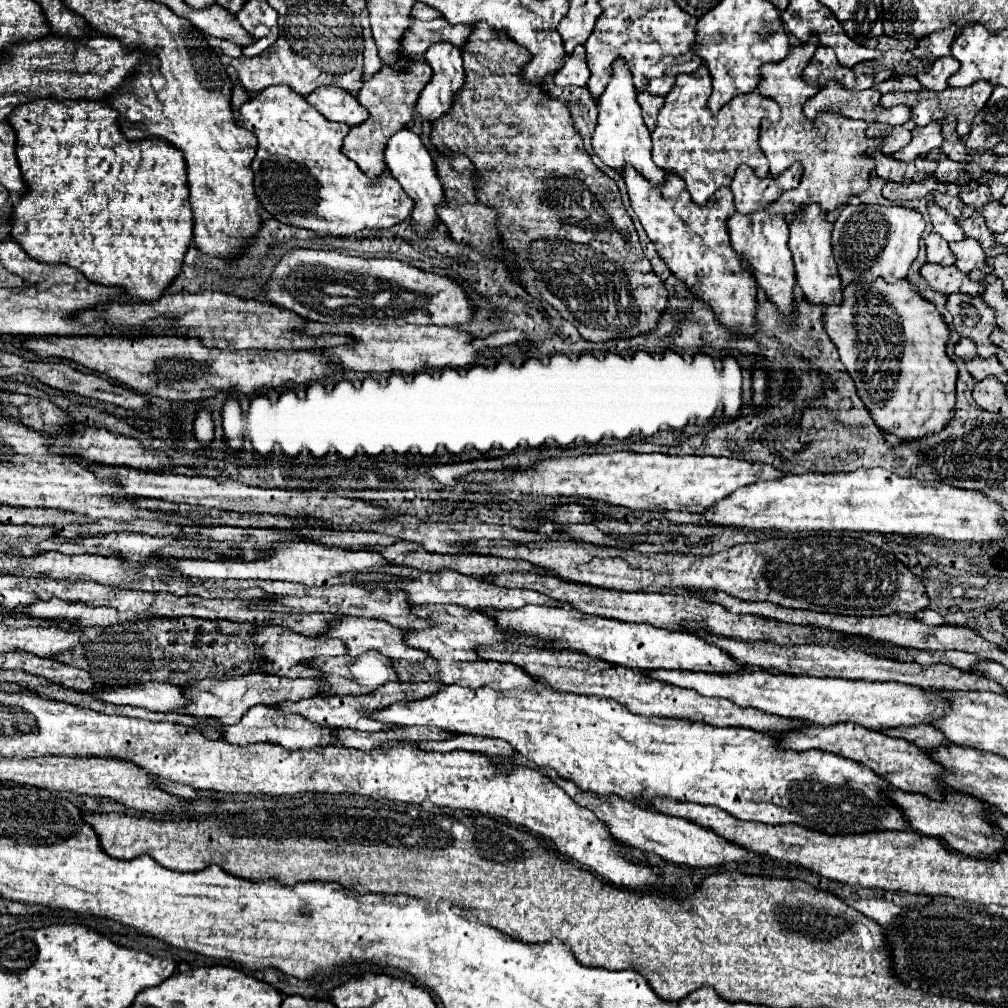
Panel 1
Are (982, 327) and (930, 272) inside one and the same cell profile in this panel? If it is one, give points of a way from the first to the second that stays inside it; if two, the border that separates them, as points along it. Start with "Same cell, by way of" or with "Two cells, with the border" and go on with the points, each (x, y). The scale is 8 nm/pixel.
Two cells, with the border (947, 295), (954, 294), (955, 292), (960, 292), (965, 294), (972, 294), (973, 296), (982, 296)

